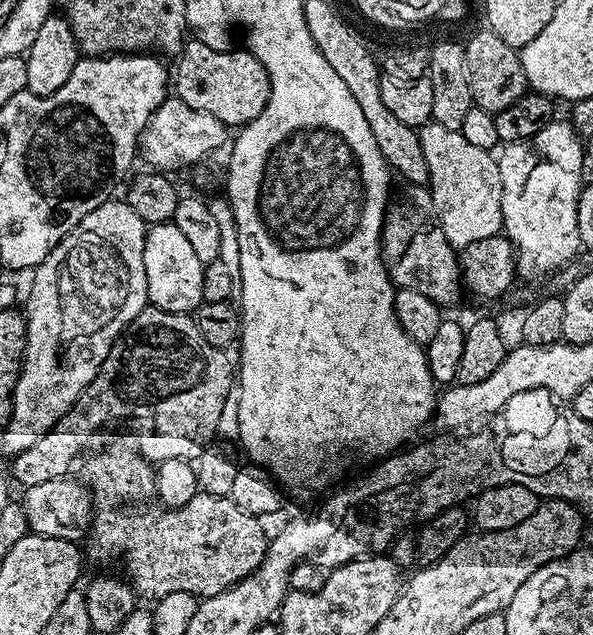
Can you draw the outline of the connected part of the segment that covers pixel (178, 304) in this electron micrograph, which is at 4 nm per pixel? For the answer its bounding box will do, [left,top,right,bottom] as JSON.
[145,222,205,315]

